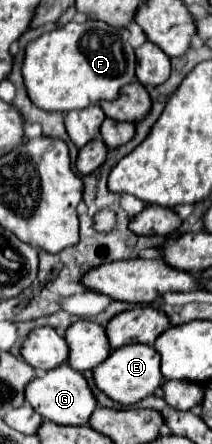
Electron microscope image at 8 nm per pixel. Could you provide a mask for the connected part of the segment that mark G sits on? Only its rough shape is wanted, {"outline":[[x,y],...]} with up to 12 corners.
{"outline":[[67,364],[33,378],[25,402],[63,426],[87,426],[97,406]]}

